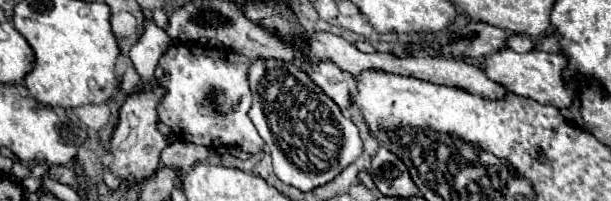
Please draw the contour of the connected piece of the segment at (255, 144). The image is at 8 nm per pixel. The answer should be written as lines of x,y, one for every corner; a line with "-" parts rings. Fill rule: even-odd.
172,44
156,64
156,80
166,90
158,116
182,142
208,148
238,146
248,154
262,152
264,144
248,118
252,94
248,88
250,58
236,52
212,50
208,46

